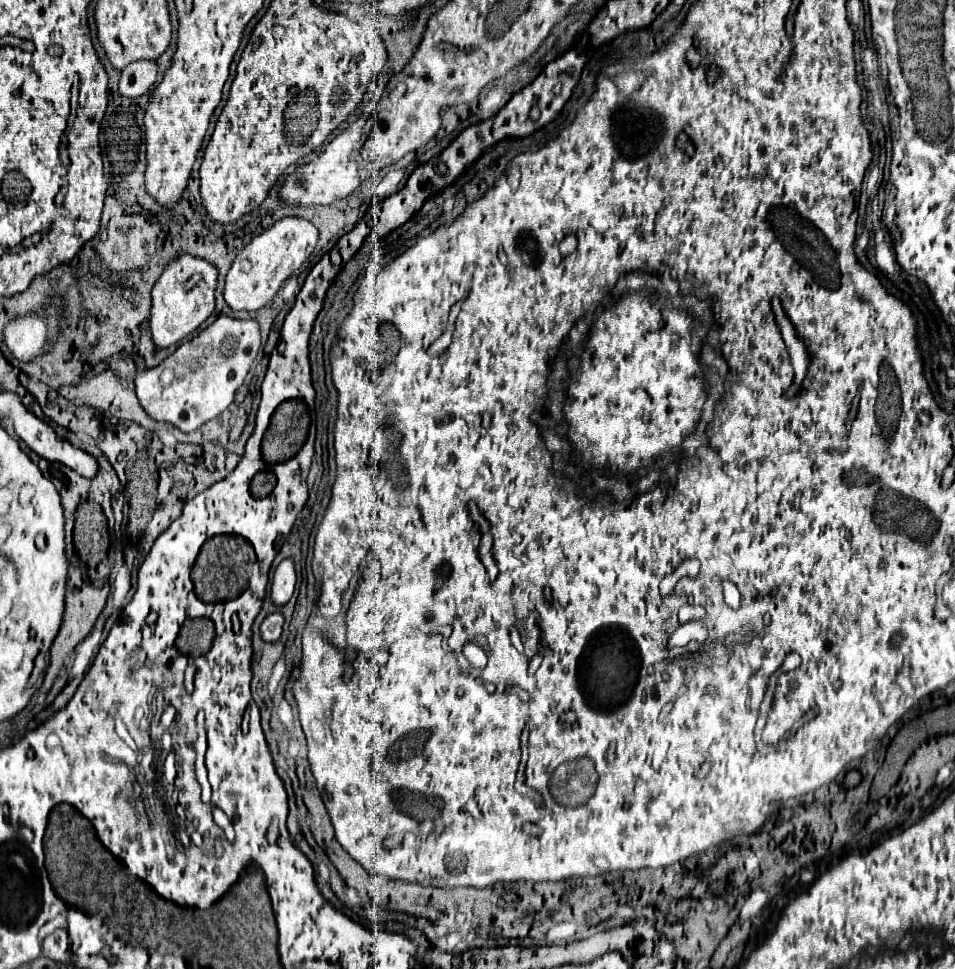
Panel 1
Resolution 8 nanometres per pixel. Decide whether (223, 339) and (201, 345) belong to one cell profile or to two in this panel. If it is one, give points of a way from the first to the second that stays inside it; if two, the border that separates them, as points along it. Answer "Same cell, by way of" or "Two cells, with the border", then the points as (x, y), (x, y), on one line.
Same cell, by way of (210, 333)

